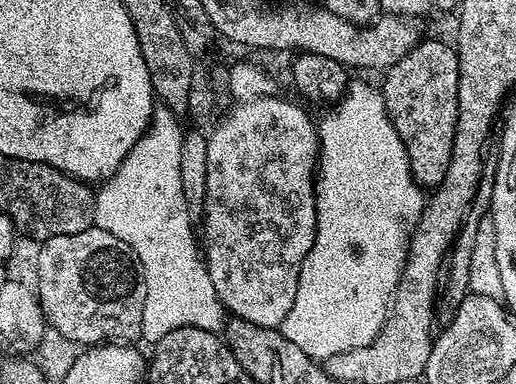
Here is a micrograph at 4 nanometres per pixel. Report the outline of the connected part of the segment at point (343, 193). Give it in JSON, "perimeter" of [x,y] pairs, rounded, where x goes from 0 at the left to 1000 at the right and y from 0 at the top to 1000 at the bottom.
{"perimeter":[[[678,208],[676,229],[669,234],[659,263],[643,276],[645,284],[614,326],[614,365],[618,370],[618,417],[610,453],[610,500],[618,516],[614,526],[614,599],[610,602],[610,633],[603,654],[587,674],[587,695],[579,706],[579,737],[572,758],[572,789],[564,789],[564,810],[556,810],[556,831],[548,831],[543,846],[545,867],[579,904],[597,930],[628,935],[641,924],[657,924],[657,914],[680,914],[688,904],[711,904],[746,839],[746,818],[754,810],[754,789],[762,779],[762,763],[777,724],[777,708],[785,693],[785,677],[793,661],[793,622],[812,581],[812,570],[824,547],[828,503],[808,469],[797,456],[797,435],[789,414],[789,393],[781,383],[781,362],[766,341],[758,310],[746,297],[746,260],[736,229],[729,219],[713,221],[707,211]]]}

